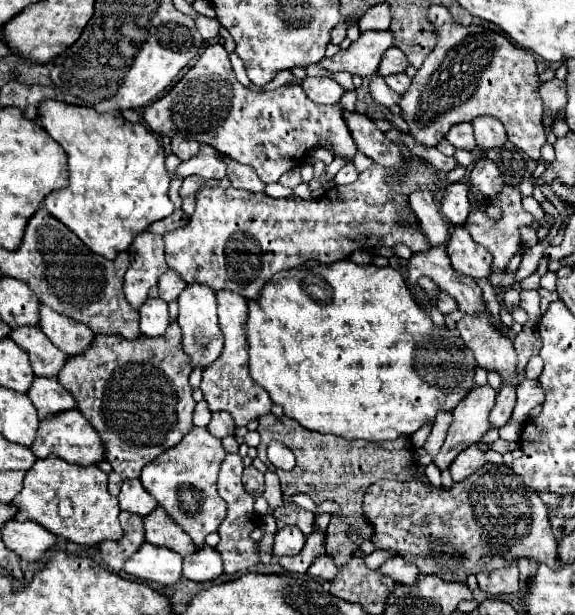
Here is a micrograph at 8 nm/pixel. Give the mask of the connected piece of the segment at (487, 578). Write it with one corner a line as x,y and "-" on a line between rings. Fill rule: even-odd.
511,563
499,571
493,571
493,573
479,573
477,581
479,581
479,589
491,597
515,593
515,591
519,591
517,563

